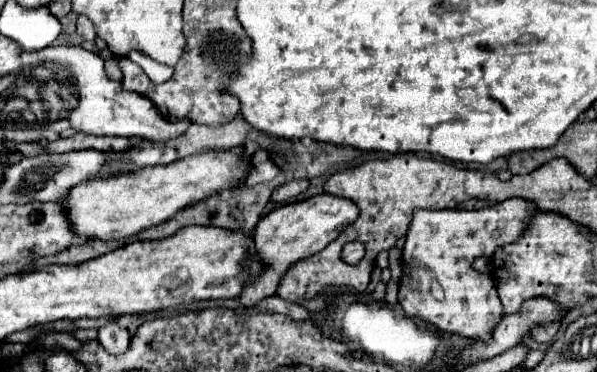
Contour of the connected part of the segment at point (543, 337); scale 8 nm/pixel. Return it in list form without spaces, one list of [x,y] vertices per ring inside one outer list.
[[[552,323],[552,325],[546,325],[546,327],[536,327],[536,329],[532,331],[532,337],[534,337],[536,341],[540,341],[540,343],[550,343],[550,341],[554,339],[558,327],[560,327],[560,323]]]

